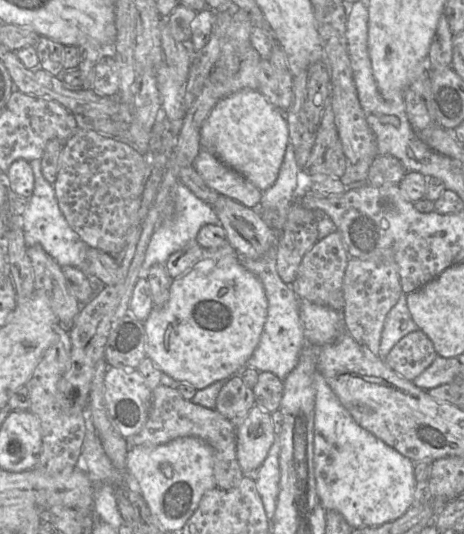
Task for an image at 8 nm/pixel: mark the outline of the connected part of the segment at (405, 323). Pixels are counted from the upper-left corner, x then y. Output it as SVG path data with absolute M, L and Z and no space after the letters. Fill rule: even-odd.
M402 293L398 302L386 316L382 331L379 356L386 358L392 348L407 334L418 330L408 309L406 294Z

